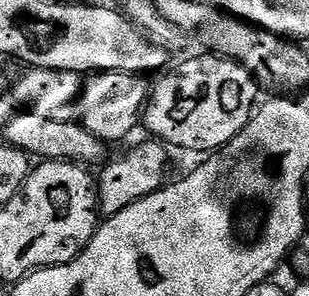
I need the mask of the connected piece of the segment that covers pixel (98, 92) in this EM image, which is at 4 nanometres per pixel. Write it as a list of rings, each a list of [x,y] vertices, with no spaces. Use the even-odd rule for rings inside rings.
[[[97,73],[88,76],[82,82],[82,90],[78,96],[77,120],[97,139],[104,143],[123,141],[135,125],[140,124],[143,107],[149,96],[149,81],[146,76],[137,73]]]

